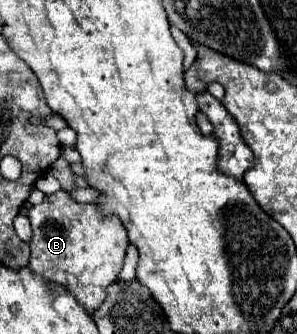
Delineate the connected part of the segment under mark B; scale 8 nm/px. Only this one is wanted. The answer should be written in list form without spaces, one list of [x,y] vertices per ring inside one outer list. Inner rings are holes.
[[[66,191],[46,195],[40,205],[28,211],[28,217],[34,231],[30,269],[42,279],[68,289],[88,313],[94,313],[104,303],[106,289],[118,279],[124,265],[128,235],[120,219],[100,215],[92,203],[80,205],[72,201]]]

